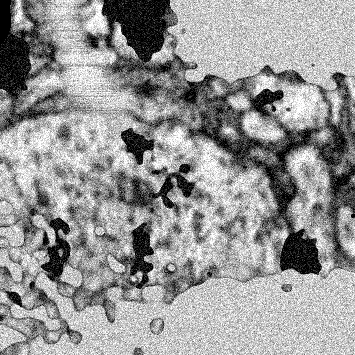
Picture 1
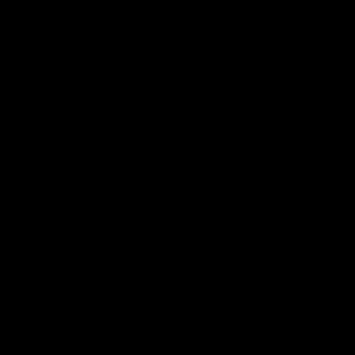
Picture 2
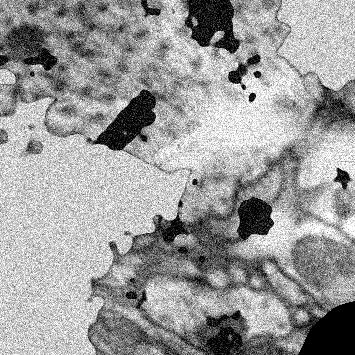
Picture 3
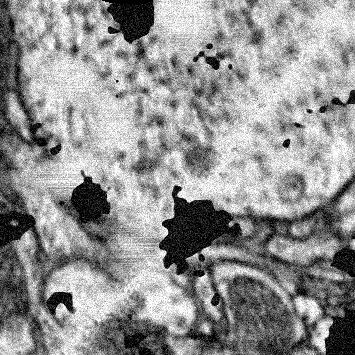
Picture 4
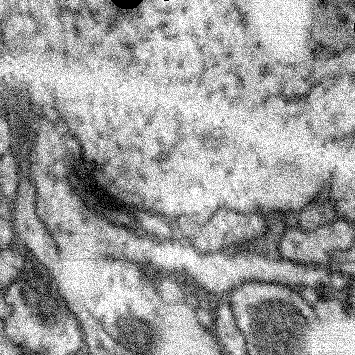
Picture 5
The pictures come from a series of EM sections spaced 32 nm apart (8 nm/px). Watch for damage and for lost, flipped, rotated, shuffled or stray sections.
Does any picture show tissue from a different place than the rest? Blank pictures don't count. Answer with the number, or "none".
none

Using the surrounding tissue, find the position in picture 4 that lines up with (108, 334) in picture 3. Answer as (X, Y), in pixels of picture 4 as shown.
(3, 289)

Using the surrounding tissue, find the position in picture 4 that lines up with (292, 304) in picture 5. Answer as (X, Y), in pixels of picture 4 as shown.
(272, 290)

